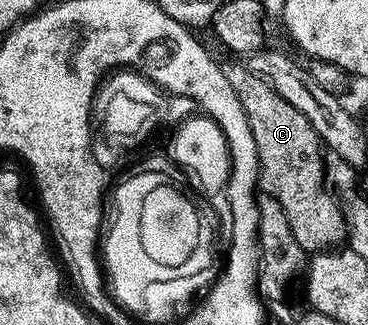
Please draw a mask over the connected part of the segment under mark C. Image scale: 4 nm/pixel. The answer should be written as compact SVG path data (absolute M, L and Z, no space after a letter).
M229 66L227 72L230 85L248 118L254 144L257 145L259 190L274 196L278 205L282 205L290 233L305 252L315 253L339 244L336 242L346 235L346 220L341 204L326 186L322 144L310 121L306 121L306 117L302 117L302 113L298 113L290 101L278 97L272 86L261 75L248 70L247 66Z

